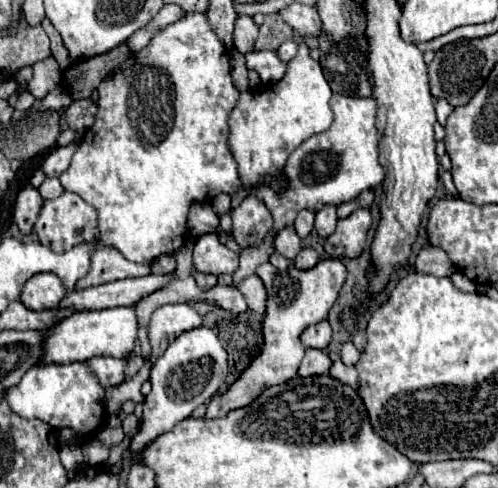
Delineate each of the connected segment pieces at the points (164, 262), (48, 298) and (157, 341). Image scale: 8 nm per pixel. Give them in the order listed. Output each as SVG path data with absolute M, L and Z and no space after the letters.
M163 254L151 264L153 274L165 274L165 272L173 272L173 270L175 270L175 256L173 254Z
M35 274L29 278L21 292L21 302L25 308L41 312L55 308L65 296L65 288L55 274Z
M165 304L159 306L149 324L149 338L151 338L151 366L157 358L163 356L167 344L183 332L193 328L201 328L203 318L189 306L189 304Z

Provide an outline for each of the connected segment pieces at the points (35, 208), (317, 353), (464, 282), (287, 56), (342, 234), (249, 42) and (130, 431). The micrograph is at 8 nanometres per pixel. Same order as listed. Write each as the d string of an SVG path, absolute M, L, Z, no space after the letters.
M25 186L19 192L17 202L15 202L15 210L13 210L13 220L23 234L29 234L33 230L33 224L39 216L41 206L43 206L43 196L39 194L37 188Z
M309 348L305 352L305 358L299 366L299 376L317 376L317 374L327 374L331 368L331 360L323 350L313 350Z
M453 272L453 274L451 274L451 280L453 280L453 284L457 284L457 288L461 288L463 292L475 292L475 284L473 284L465 274Z
M287 40L287 42L283 42L281 46L279 46L279 56L285 60L285 62L289 62L295 54L297 54L297 48L299 48L299 44L295 42L295 40Z
M357 210L339 220L337 230L327 238L325 252L331 258L355 258L365 248L365 234L371 226L369 210Z
M237 16L235 32L233 32L235 48L241 54L247 54L253 50L255 40L257 40L257 24L253 22L253 18L251 16Z
M133 414L123 418L123 432L125 432L125 436L129 436L129 438L135 438L135 436L139 434L139 422L137 422L137 418L135 418Z

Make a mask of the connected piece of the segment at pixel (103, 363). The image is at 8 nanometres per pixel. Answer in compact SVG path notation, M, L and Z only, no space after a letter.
M93 358L87 360L87 364L93 368L93 372L97 372L101 384L105 388L111 386L119 386L125 382L125 366L127 360L119 360L119 358Z

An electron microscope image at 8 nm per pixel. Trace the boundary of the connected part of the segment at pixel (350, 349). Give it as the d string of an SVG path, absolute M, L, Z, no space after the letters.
M351 342L343 344L343 348L341 348L341 360L347 366L355 366L359 362L359 350Z

